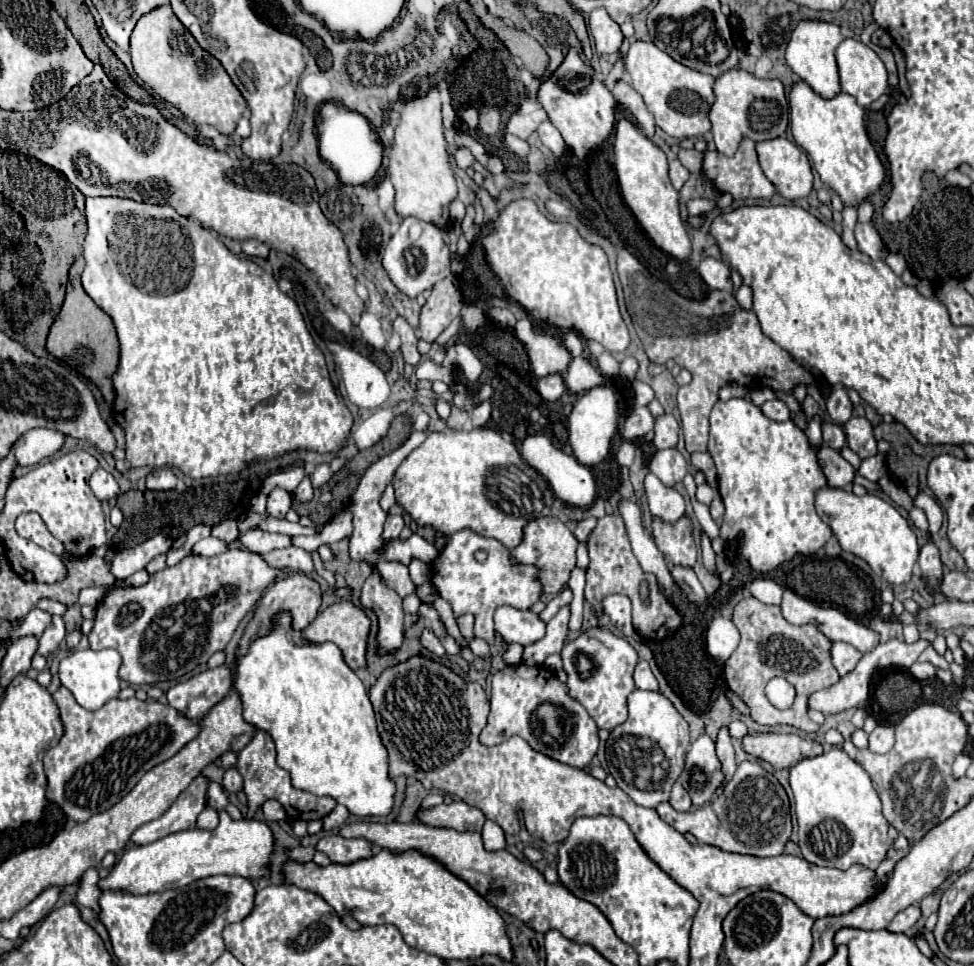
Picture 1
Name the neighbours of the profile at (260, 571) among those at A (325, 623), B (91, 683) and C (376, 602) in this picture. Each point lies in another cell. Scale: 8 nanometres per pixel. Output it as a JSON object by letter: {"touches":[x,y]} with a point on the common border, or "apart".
{"A":"apart","B":{"touches":[118,655]},"C":"apart"}

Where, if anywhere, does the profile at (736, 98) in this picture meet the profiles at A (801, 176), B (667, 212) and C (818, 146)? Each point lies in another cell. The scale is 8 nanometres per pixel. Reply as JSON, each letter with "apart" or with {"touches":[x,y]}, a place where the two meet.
{"A":{"touches":[770,138]},"B":"apart","C":{"touches":[789,110]}}

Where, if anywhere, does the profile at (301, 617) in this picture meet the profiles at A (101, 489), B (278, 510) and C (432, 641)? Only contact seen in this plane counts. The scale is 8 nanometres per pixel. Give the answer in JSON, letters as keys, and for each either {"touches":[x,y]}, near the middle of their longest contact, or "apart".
{"A":"apart","B":"apart","C":"apart"}

